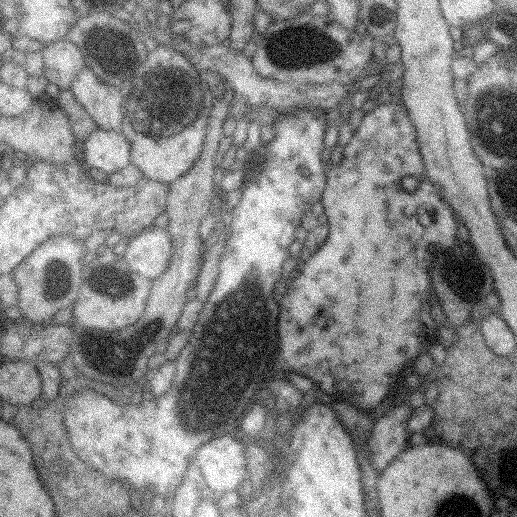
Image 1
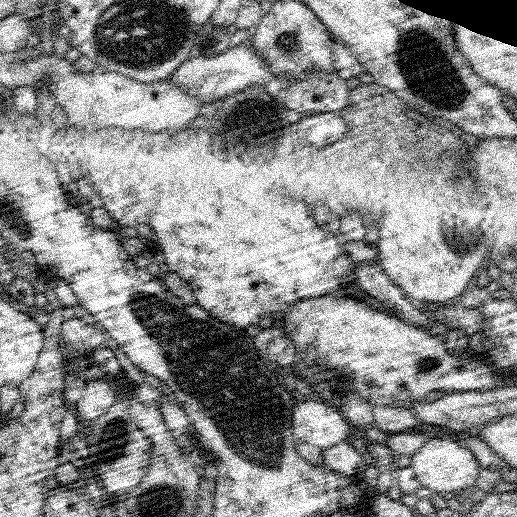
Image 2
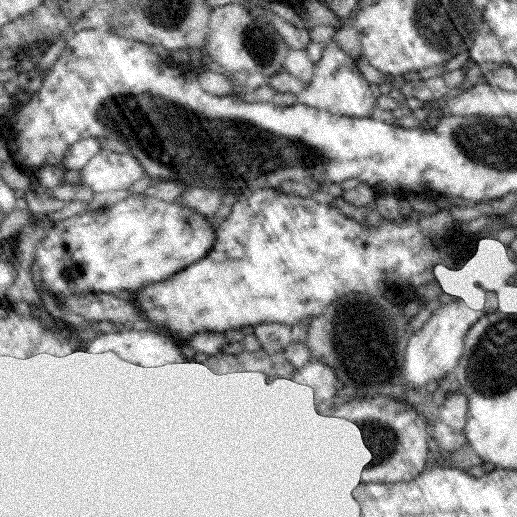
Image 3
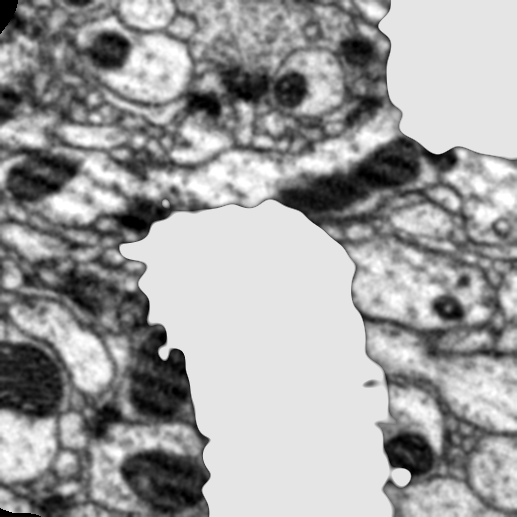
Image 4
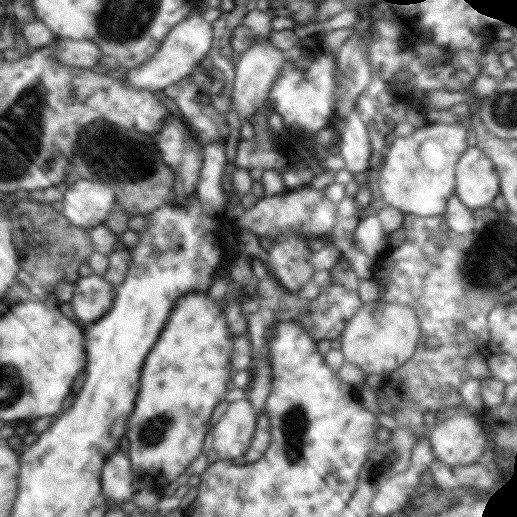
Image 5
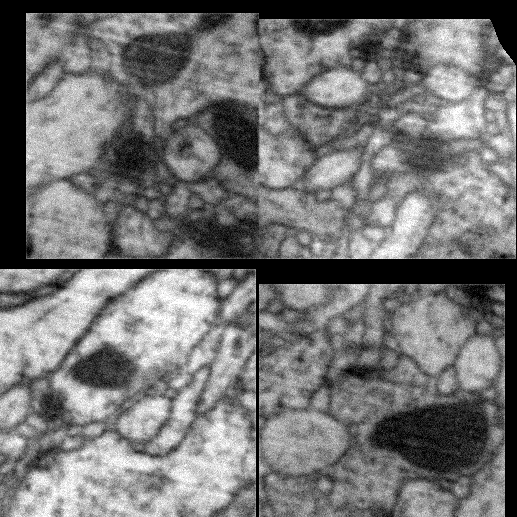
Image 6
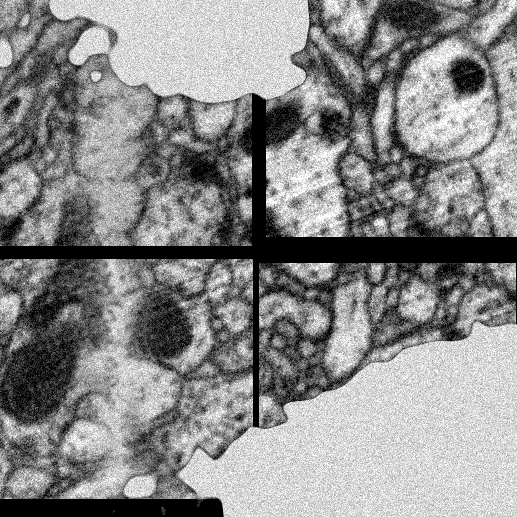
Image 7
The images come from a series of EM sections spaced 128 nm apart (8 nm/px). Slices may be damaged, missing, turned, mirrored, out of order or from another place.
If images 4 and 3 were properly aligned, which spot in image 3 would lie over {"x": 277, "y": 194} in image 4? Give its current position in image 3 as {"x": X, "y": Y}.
{"x": 264, "y": 153}

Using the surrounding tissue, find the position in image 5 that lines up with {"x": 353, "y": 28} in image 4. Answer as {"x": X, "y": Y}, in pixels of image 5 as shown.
{"x": 432, "y": 384}

